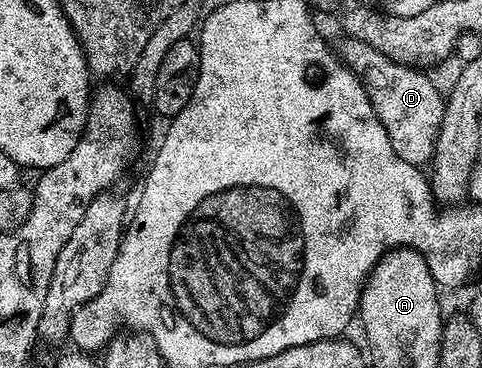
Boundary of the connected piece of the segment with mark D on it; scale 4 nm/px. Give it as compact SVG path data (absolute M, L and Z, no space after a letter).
M341 36L335 42L335 53L341 63L365 86L367 96L375 108L375 116L387 128L387 136L391 140L391 148L395 148L395 156L407 160L407 164L421 168L433 161L433 149L443 124L446 99L437 91L437 86L428 78L428 73L420 69L404 66L383 52L375 52L371 44L363 44L363 40L355 40Z

